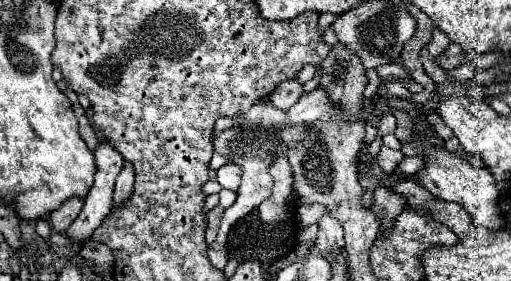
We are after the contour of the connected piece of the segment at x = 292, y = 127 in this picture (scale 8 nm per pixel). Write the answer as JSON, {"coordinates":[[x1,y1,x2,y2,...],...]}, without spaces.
{"coordinates":[[263,98,263,100,257,100,257,104,253,104,253,108,247,114,235,116,233,128,225,128,223,132,213,132,215,150,219,154,223,154,231,164,241,166,241,170,243,170,241,186,237,190,237,200,233,206,229,206,223,212,219,236,225,236,237,220,241,220,249,212,257,210,261,200,265,200,269,196,269,192,273,188,273,178,269,176,269,164,273,164,273,156,277,156,277,152,289,154,289,148,295,148,297,144,303,144,303,140,309,138,313,124,289,124,289,120,285,120,285,116,287,114,283,110,275,108,269,98]]}

